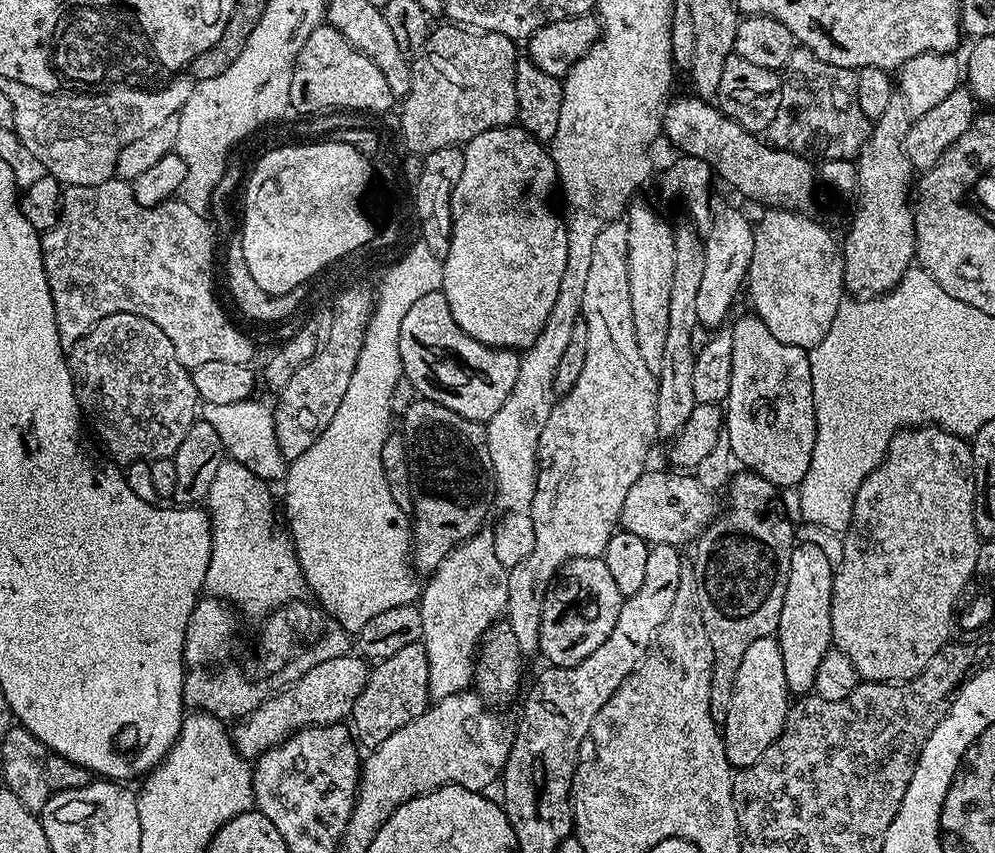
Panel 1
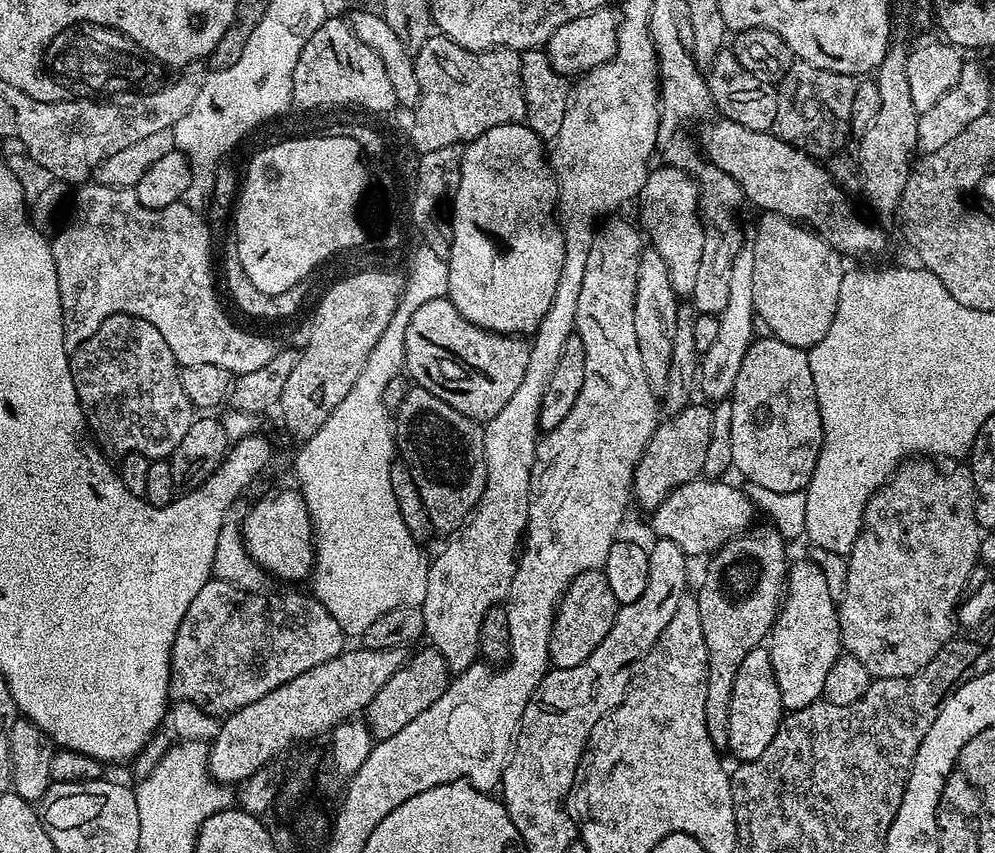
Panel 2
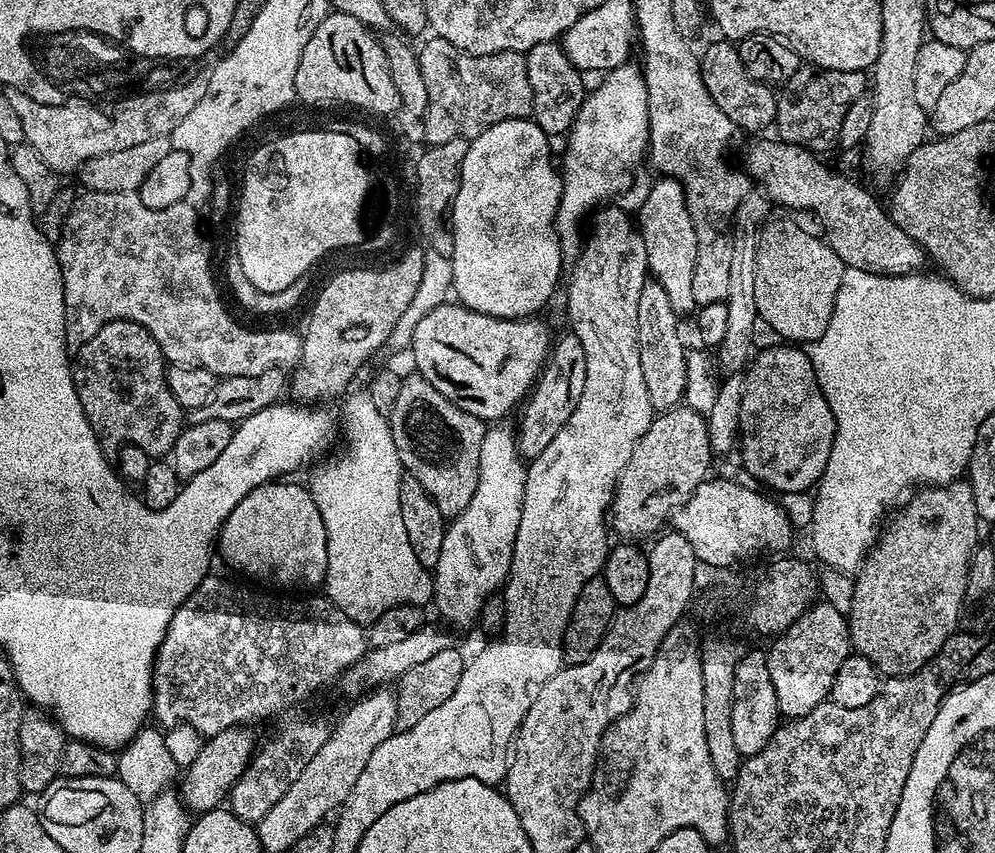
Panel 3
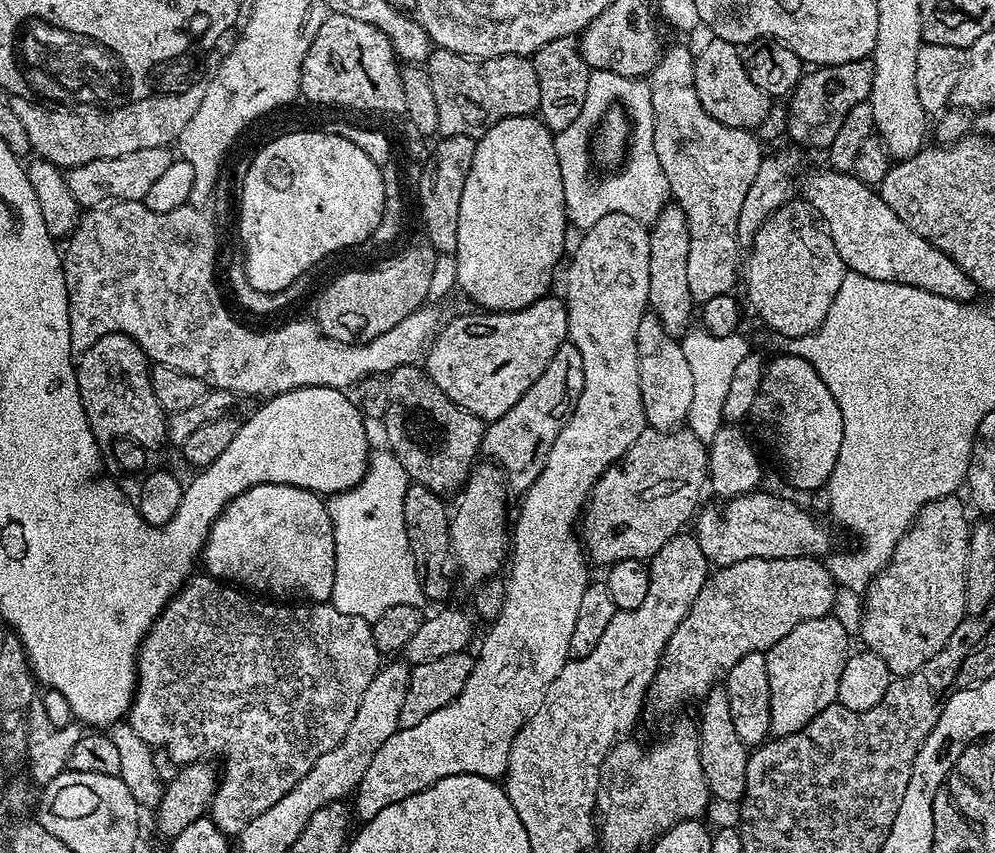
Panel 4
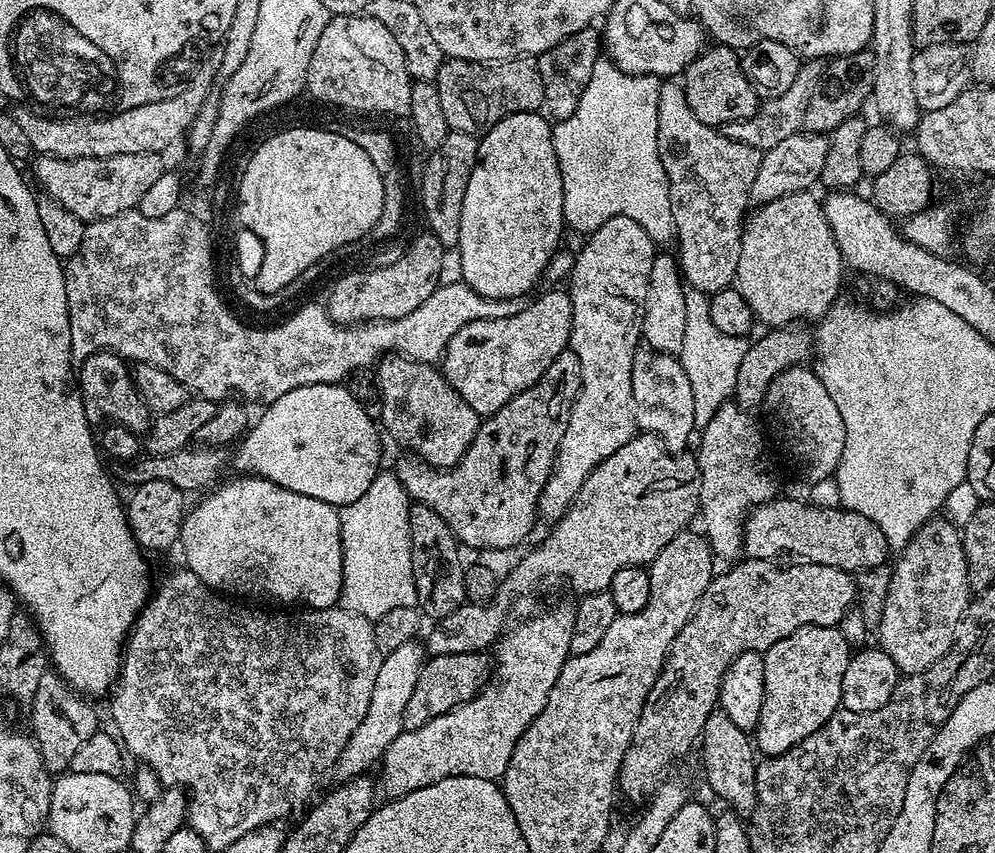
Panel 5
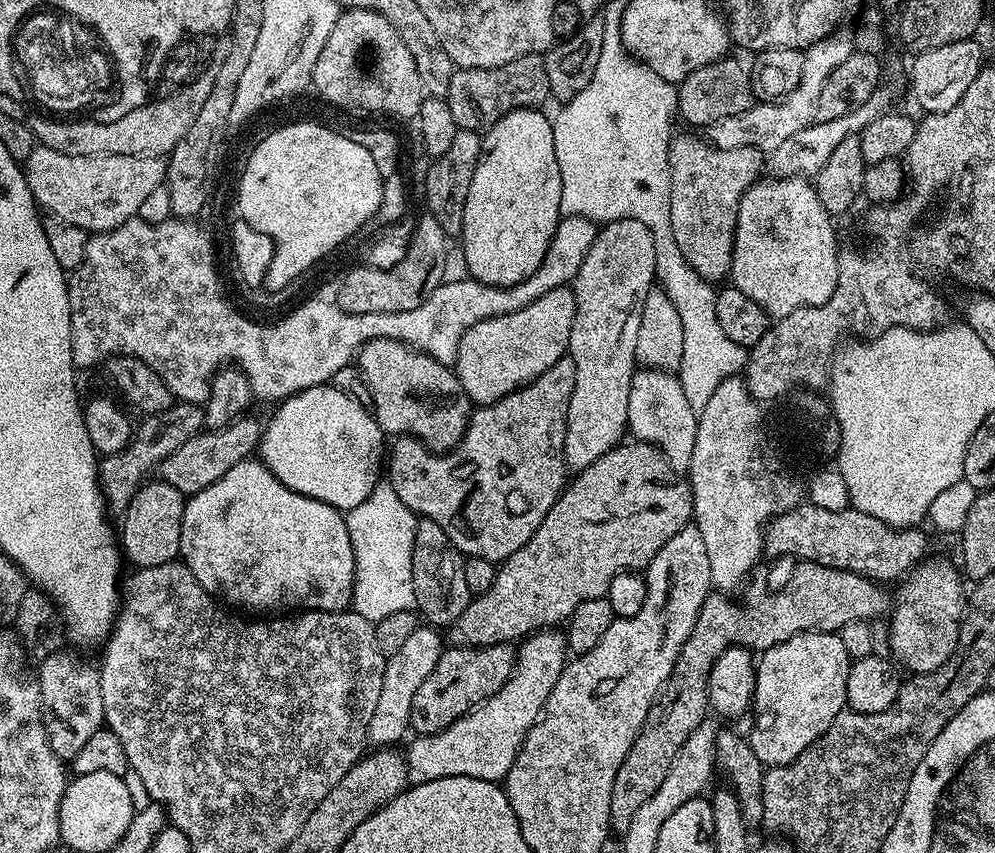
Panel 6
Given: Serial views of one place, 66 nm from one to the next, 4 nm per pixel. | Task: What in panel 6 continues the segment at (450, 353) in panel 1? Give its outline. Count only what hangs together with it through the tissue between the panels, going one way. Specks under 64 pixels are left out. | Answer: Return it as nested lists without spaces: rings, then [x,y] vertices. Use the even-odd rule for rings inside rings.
[[[565,286],[558,290],[550,290],[550,294],[542,294],[538,302],[522,306],[522,310],[514,310],[514,314],[502,314],[498,318],[478,322],[478,326],[470,326],[470,330],[462,334],[454,371],[462,382],[462,390],[466,390],[473,405],[483,406],[498,402],[506,398],[506,394],[516,392],[542,374],[546,374],[546,370],[550,370],[550,366],[554,366],[554,362],[558,362],[558,358],[565,356],[568,351],[575,313],[574,294],[571,287]]]

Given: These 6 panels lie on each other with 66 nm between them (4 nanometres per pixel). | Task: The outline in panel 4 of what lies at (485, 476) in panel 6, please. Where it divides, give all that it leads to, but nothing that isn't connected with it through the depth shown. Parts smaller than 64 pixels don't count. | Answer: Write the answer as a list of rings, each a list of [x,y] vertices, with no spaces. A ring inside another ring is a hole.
[[[565,342],[558,346],[554,358],[550,358],[550,366],[542,370],[538,382],[534,382],[534,386],[530,386],[530,390],[526,390],[526,394],[522,394],[522,398],[518,398],[518,402],[514,402],[514,406],[510,406],[502,418],[491,421],[485,427],[480,443],[481,453],[499,465],[507,483],[515,491],[517,488],[517,493],[527,492],[534,478],[542,474],[542,466],[546,466],[546,454],[550,454],[550,446],[554,446],[564,423],[571,416],[583,385],[582,354],[578,354],[578,346]]]

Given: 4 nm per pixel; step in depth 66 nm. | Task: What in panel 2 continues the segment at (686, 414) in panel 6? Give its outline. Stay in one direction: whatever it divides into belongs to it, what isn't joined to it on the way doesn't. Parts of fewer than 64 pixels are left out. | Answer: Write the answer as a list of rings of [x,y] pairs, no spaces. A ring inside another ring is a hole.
[[[648,246],[641,251],[638,262],[638,282],[634,298],[634,334],[638,337],[638,355],[642,358],[642,367],[646,369],[646,378],[653,392],[663,393],[670,378],[670,354],[674,354],[674,330],[676,329],[676,309],[678,297],[672,289],[670,274],[666,262]]]

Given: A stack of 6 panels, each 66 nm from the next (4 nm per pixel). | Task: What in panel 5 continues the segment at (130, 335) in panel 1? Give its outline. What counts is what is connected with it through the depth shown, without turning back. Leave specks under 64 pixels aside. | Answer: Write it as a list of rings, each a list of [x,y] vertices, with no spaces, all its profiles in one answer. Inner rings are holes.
[[[95,352],[78,368],[78,391],[83,400],[83,410],[88,423],[126,425],[137,434],[147,433],[151,427],[152,411],[149,409],[134,383],[133,373],[127,363],[113,352]]]

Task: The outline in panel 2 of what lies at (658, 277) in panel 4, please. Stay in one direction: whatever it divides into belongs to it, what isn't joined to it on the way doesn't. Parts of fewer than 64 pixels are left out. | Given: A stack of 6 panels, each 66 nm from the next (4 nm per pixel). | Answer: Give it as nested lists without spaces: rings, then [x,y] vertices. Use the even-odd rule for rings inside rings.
[[[671,166],[659,167],[649,171],[640,191],[638,224],[646,233],[647,243],[660,255],[662,262],[666,262],[672,289],[676,291],[677,297],[688,298],[698,278],[698,266],[702,262],[706,239],[706,229],[699,213],[700,193],[696,181],[688,173]]]

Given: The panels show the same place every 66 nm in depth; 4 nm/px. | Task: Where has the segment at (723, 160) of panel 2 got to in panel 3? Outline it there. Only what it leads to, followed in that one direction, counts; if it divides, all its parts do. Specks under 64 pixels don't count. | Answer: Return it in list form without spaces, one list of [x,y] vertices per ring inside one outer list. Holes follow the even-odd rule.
[[[756,138],[752,145],[749,146],[748,149],[744,152],[744,164],[742,163],[743,171],[747,172],[749,177],[753,181],[756,180],[761,189],[766,193],[769,200],[772,201],[773,205],[779,206],[780,204],[784,208],[801,208],[804,212],[813,212],[814,215],[820,219],[820,224],[824,227],[823,235],[826,237],[826,243],[832,247],[834,250],[834,254],[838,254],[838,258],[841,262],[843,262],[845,268],[853,268],[854,270],[866,270],[870,274],[882,274],[883,276],[910,276],[921,271],[920,268],[923,264],[926,264],[926,257],[922,249],[918,246],[918,242],[914,242],[914,238],[910,238],[910,234],[906,234],[906,230],[902,230],[902,226],[898,226],[892,220],[889,209],[887,207],[884,208],[879,204],[878,201],[875,200],[874,197],[871,196],[870,193],[867,192],[866,189],[863,188],[860,184],[855,184],[855,179],[852,176],[844,176],[839,170],[835,167],[832,168],[828,164],[823,164],[821,157],[817,155],[815,152],[808,151],[807,148],[803,148],[802,146],[798,146],[797,144],[786,144],[783,140],[779,138],[773,138],[773,140],[760,140],[764,138]]]

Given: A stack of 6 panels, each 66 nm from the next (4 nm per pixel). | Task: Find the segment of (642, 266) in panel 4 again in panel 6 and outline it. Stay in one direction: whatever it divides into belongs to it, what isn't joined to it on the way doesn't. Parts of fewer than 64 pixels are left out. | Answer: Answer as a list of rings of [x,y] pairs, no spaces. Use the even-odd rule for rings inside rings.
[[[611,220],[597,231],[590,254],[578,266],[576,279],[570,287],[574,294],[576,313],[570,330],[567,355],[572,357],[576,371],[574,394],[570,398],[564,462],[573,473],[581,472],[590,462],[598,462],[602,454],[617,447],[628,432],[628,407],[630,406],[630,386],[632,375],[638,370],[636,347],[638,346],[638,326],[642,326],[642,306],[646,294],[657,283],[656,243],[637,220]],[[541,630],[532,633],[519,645],[516,664],[512,667],[510,678],[490,699],[473,708],[462,718],[455,720],[446,730],[433,736],[416,736],[413,739],[413,744],[409,746],[408,752],[406,751],[409,781],[412,784],[425,784],[434,782],[438,778],[450,778],[451,776],[465,776],[493,782],[503,781],[507,777],[510,766],[514,766],[514,758],[520,753],[520,747],[526,734],[544,715],[546,702],[558,678],[564,673],[565,663],[566,636],[563,631]]]

